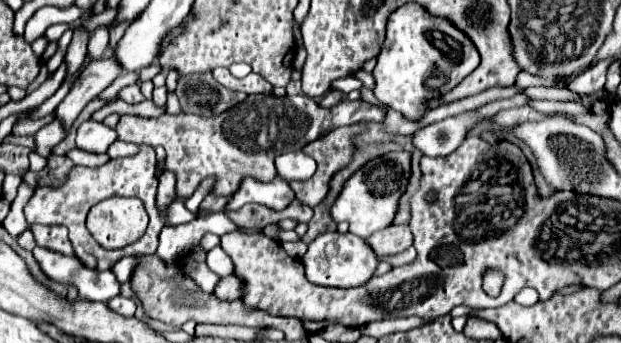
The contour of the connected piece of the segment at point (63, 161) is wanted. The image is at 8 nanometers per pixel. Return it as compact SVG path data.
M50 155L48 157L48 165L46 169L42 169L40 173L32 173L28 171L24 175L24 181L30 187L60 187L66 181L68 171L74 167L74 163L68 157L60 157L60 155Z

